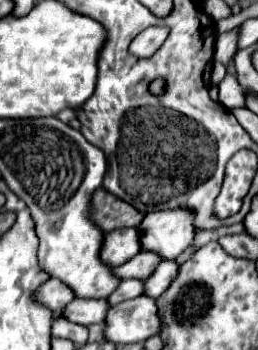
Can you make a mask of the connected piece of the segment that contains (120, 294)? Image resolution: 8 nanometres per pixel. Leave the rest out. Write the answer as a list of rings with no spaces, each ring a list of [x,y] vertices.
[[[126,279],[118,285],[118,289],[110,295],[108,301],[110,301],[110,305],[118,305],[118,303],[122,303],[126,299],[134,299],[138,295],[142,295],[142,279]]]

